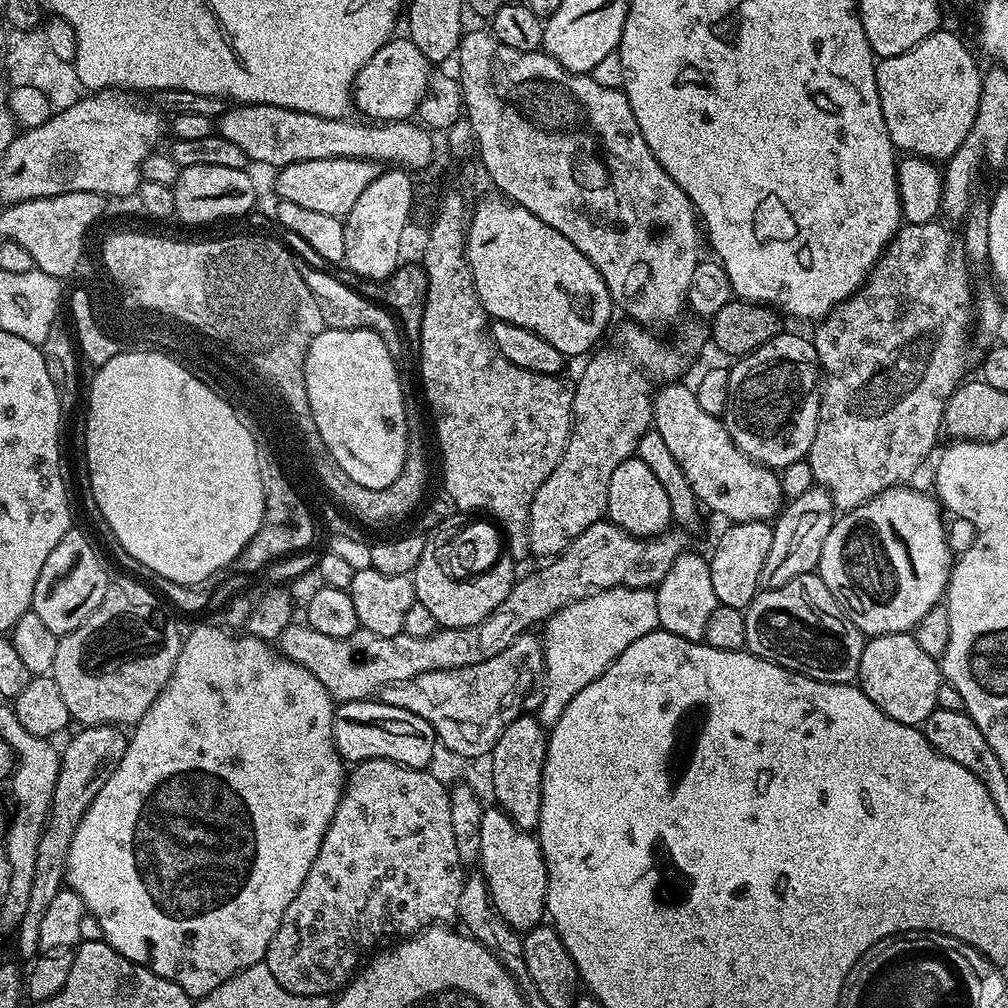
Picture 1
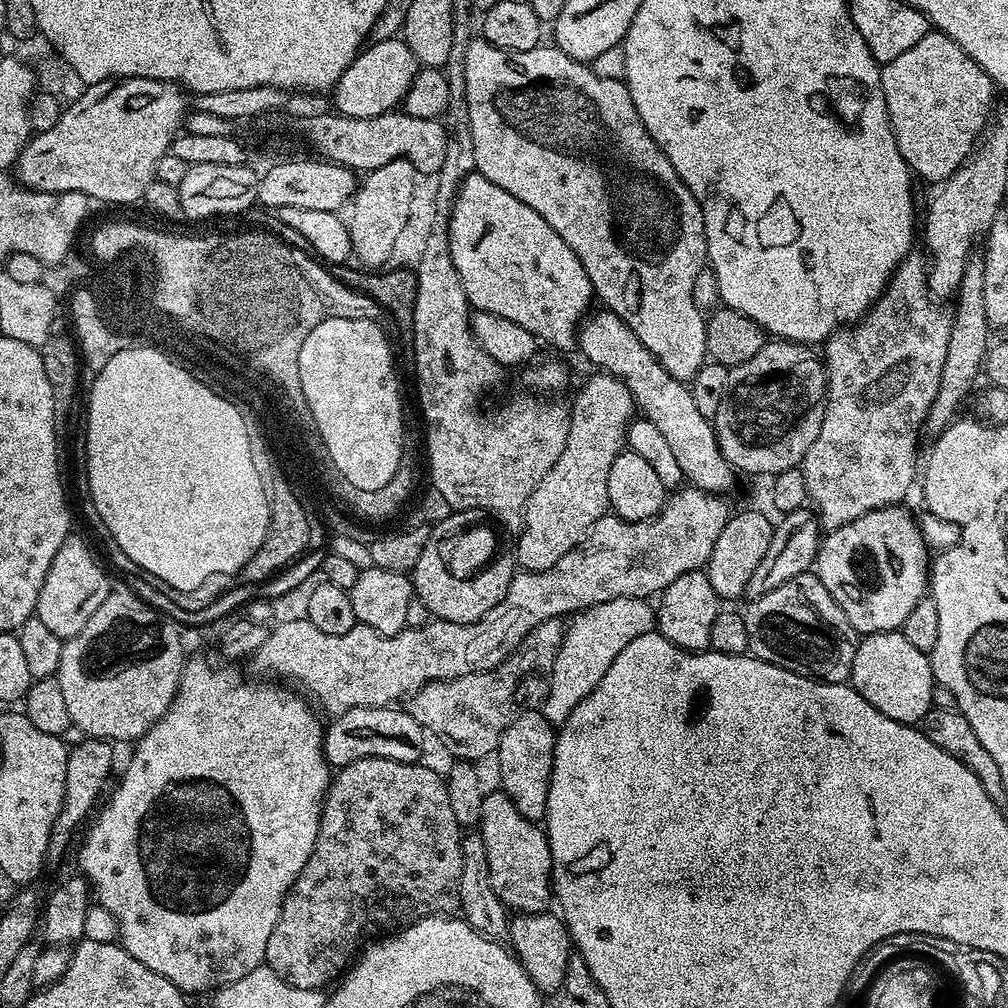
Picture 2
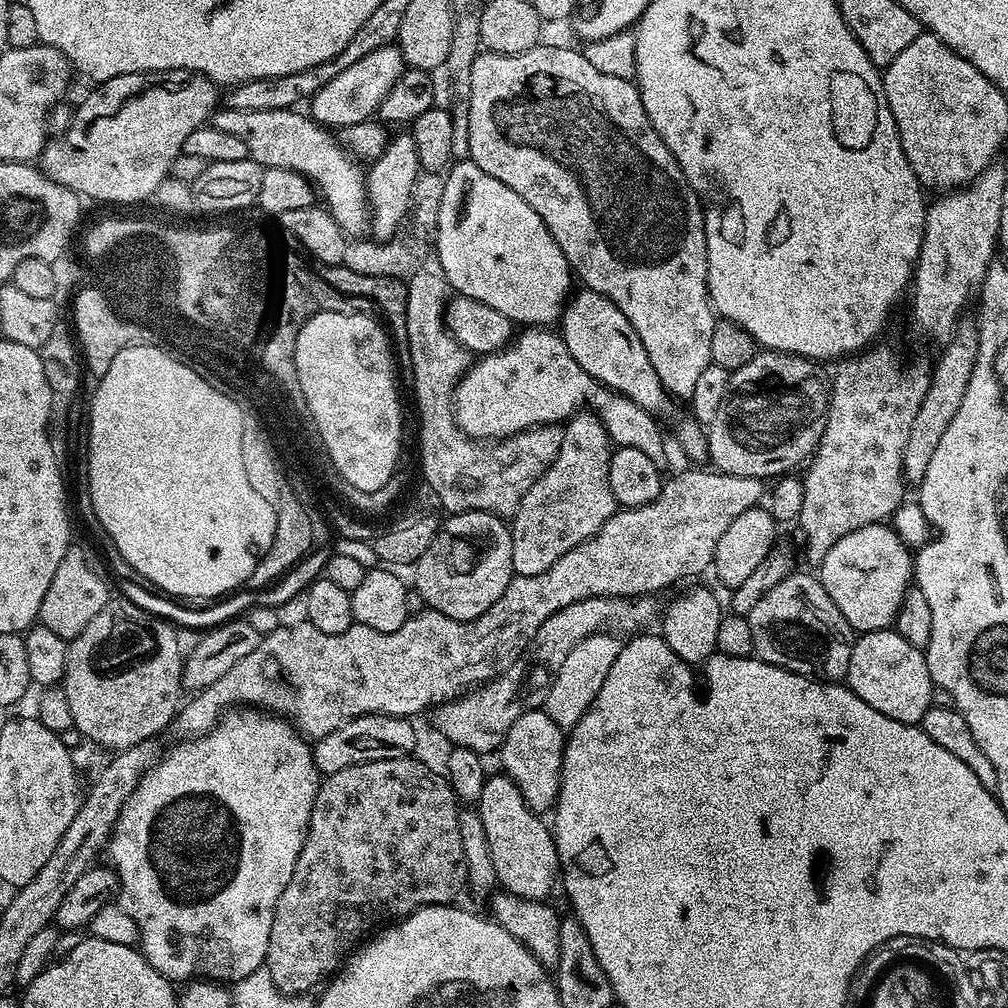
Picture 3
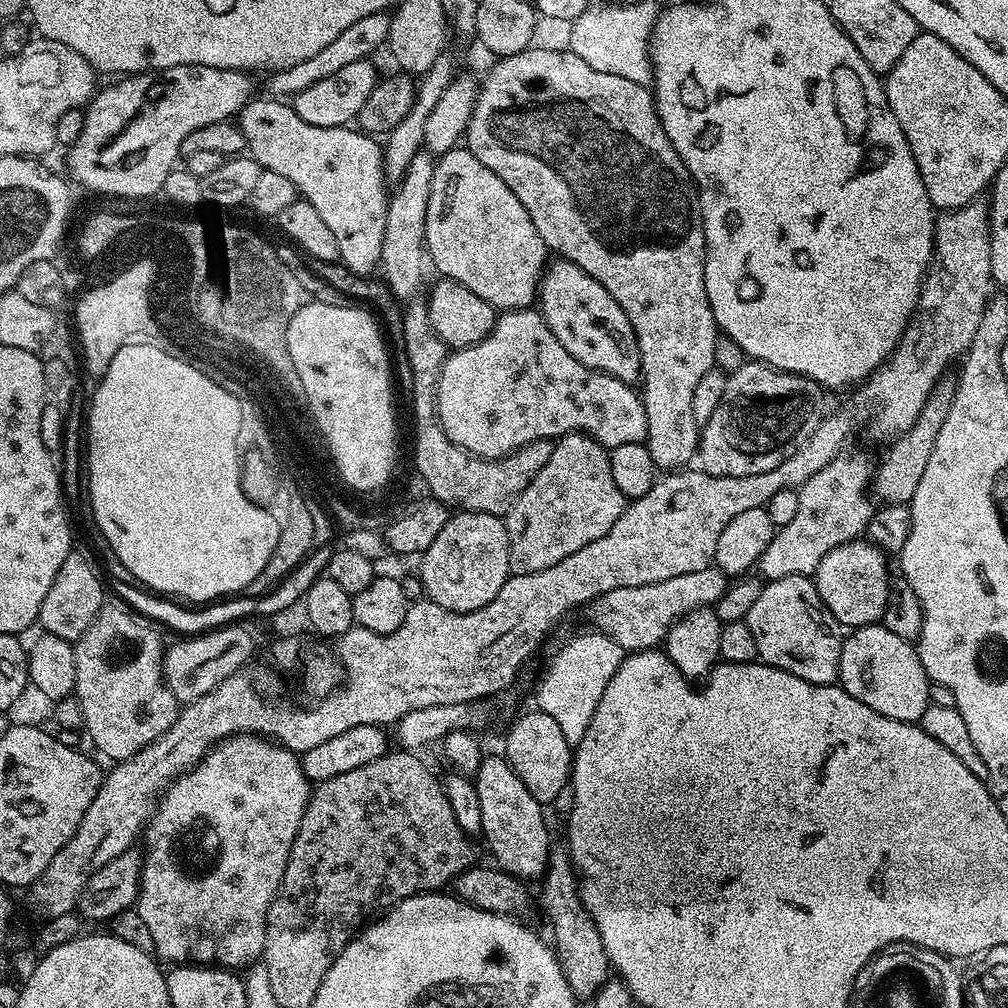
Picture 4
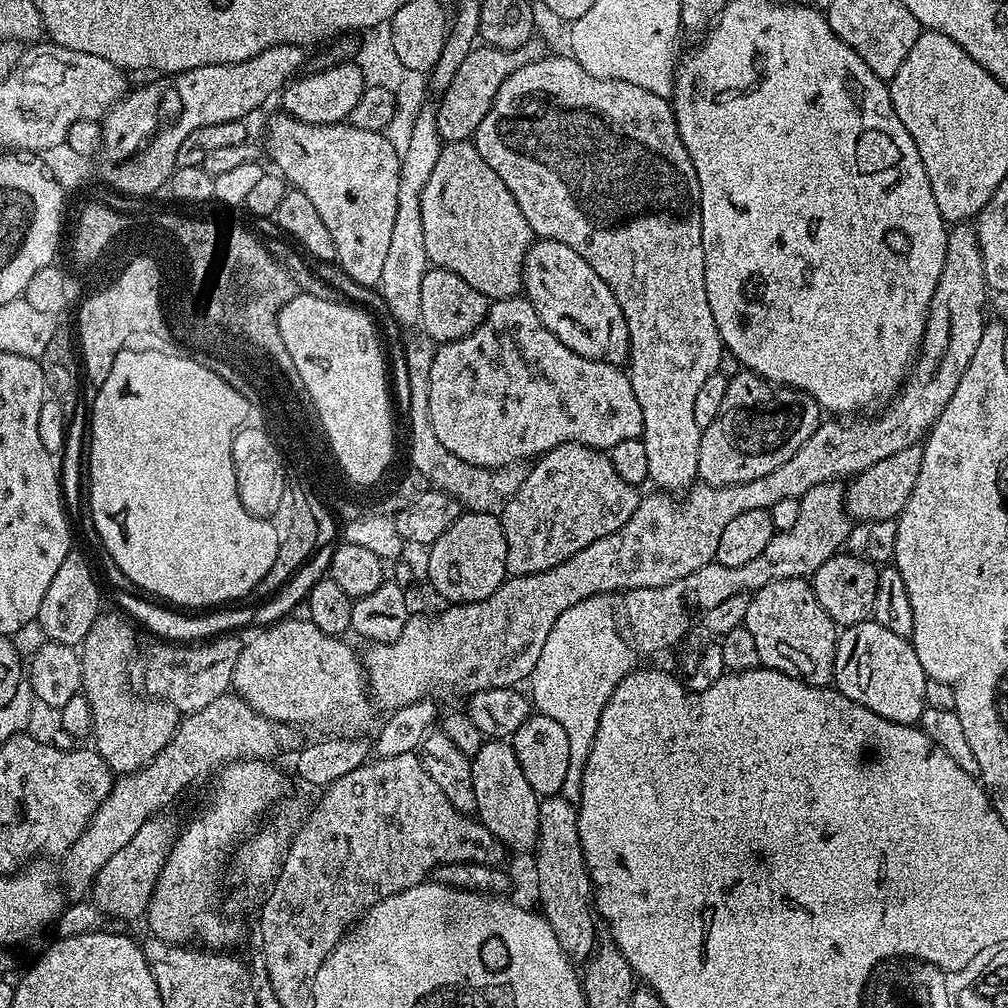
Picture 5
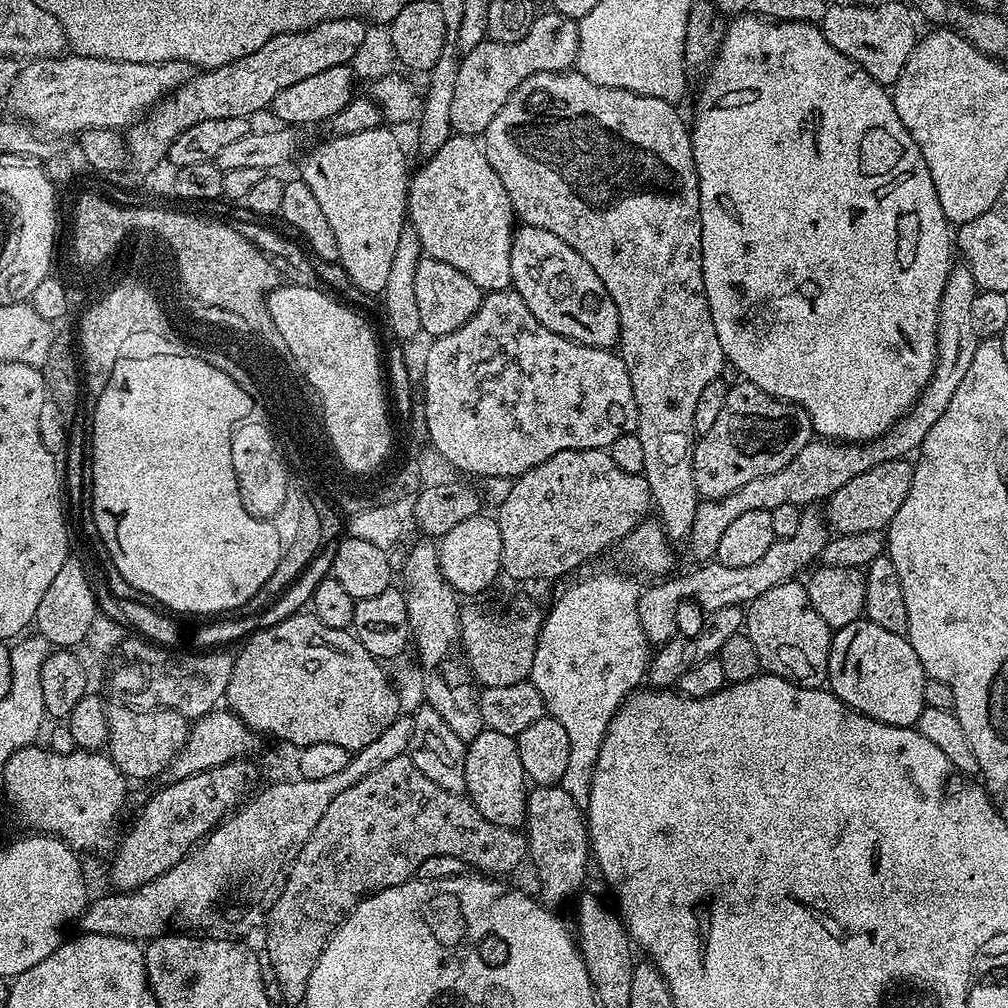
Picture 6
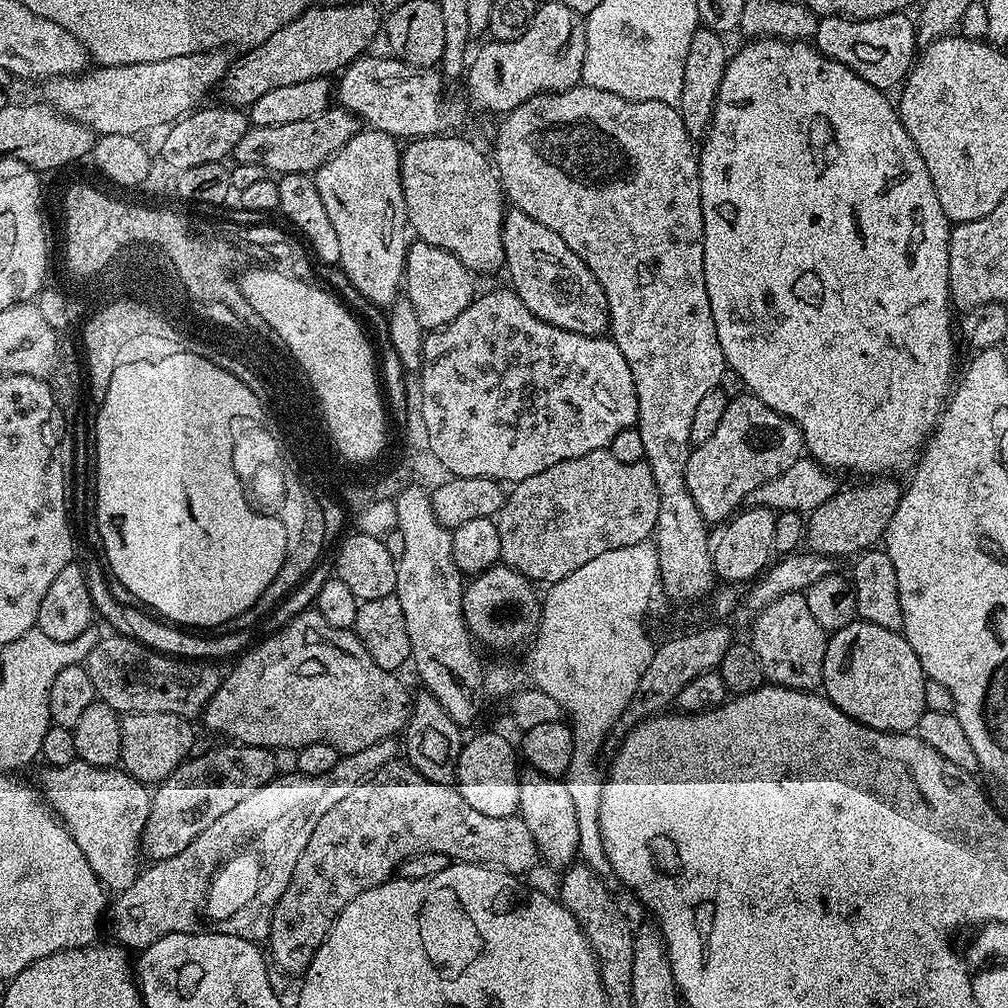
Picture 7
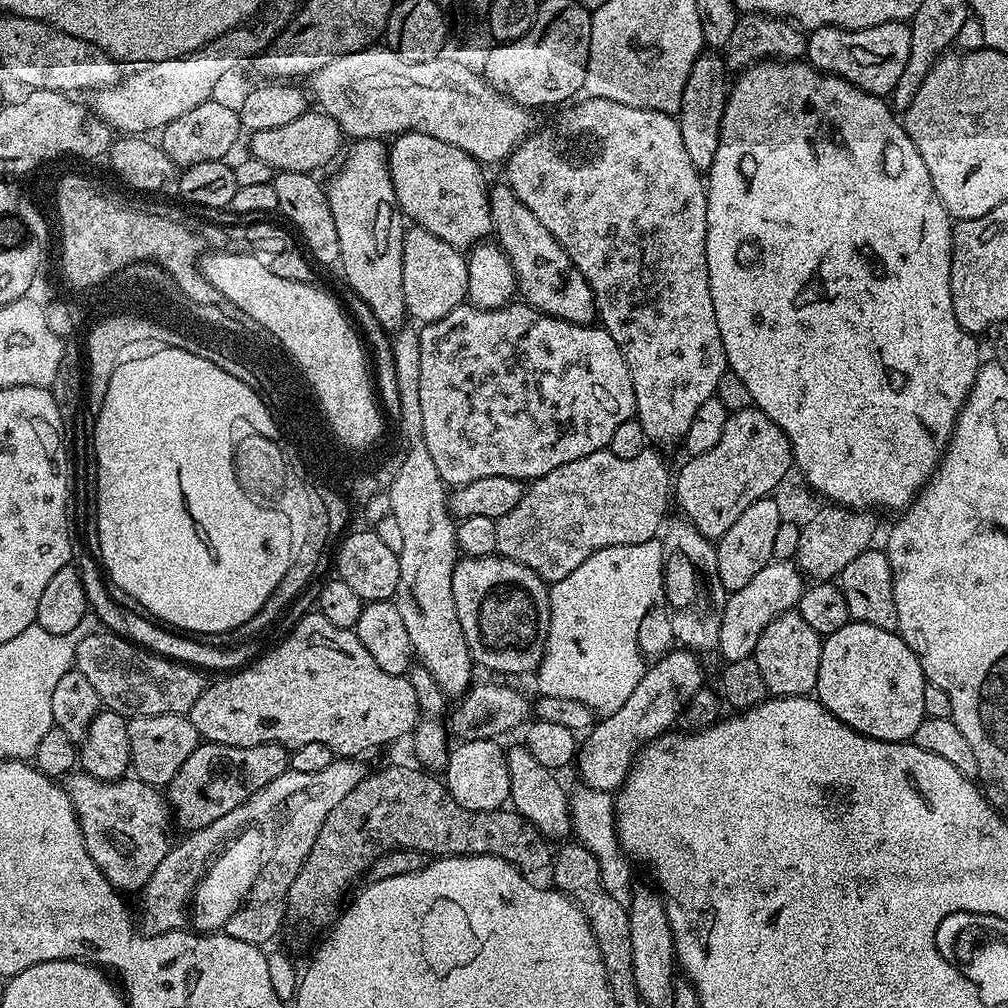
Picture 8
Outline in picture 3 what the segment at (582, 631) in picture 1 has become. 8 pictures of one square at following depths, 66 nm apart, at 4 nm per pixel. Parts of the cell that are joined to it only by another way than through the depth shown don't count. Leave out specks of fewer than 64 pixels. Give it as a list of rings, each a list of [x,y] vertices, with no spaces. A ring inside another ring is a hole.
[[[612,634],[587,636],[581,644],[574,646],[574,650],[570,650],[570,654],[564,656],[563,662],[555,669],[556,677],[548,688],[548,697],[542,704],[542,711],[554,718],[559,728],[571,730],[578,718],[586,714],[598,690],[602,690],[602,682],[606,682],[606,674],[610,674],[610,666],[614,666],[614,658],[618,658],[622,647],[621,641],[616,640],[619,639]]]

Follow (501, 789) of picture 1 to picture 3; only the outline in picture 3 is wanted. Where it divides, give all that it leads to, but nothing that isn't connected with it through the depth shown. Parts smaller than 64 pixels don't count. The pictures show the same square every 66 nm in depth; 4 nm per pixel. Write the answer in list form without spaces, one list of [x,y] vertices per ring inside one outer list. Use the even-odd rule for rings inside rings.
[[[542,710],[536,712],[521,711],[514,726],[506,734],[500,744],[498,757],[503,775],[508,776],[518,786],[522,798],[526,798],[526,806],[537,814],[551,813],[556,807],[556,799],[560,793],[560,775],[562,774],[562,758],[564,757],[565,729],[559,728]]]

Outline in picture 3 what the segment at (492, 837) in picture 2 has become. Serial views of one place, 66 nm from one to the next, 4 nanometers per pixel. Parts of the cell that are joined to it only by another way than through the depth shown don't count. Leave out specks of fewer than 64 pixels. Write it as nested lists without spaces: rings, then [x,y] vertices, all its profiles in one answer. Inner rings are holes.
[[[503,774],[489,775],[482,786],[481,796],[478,801],[478,811],[482,818],[482,827],[486,829],[486,842],[490,842],[490,858],[494,858],[496,883],[501,889],[510,894],[518,894],[522,898],[547,901],[552,887],[557,887],[560,876],[560,859],[556,849],[556,838],[551,827],[543,824],[541,817],[526,806],[526,798],[514,786],[510,777]]]

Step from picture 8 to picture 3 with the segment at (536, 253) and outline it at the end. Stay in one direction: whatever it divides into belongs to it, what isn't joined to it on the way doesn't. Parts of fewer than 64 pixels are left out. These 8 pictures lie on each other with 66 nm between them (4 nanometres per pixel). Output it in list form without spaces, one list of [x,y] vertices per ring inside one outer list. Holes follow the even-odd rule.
[[[587,290],[578,292],[565,304],[558,321],[559,335],[574,362],[578,362],[586,374],[593,376],[604,387],[628,396],[642,406],[642,410],[660,414],[670,403],[668,391],[662,386],[658,374],[654,374],[646,346],[642,346],[642,338],[634,334],[634,326],[630,326],[626,314],[622,314],[622,310],[618,310],[618,306],[614,306],[614,302],[602,294]]]

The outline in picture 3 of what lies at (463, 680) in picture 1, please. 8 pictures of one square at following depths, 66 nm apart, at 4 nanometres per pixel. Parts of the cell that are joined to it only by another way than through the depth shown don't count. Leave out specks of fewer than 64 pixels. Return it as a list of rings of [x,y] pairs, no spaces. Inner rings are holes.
[[[591,596],[585,600],[574,602],[574,606],[566,606],[558,610],[558,614],[550,614],[542,626],[538,626],[538,634],[528,643],[524,654],[509,666],[500,676],[495,676],[492,680],[487,680],[485,684],[477,684],[476,687],[468,689],[467,692],[461,692],[455,700],[448,700],[445,704],[435,705],[430,712],[430,723],[441,731],[455,747],[465,747],[466,750],[472,750],[479,754],[486,752],[495,753],[500,744],[506,738],[510,726],[514,726],[517,716],[522,711],[522,705],[516,699],[520,696],[520,691],[524,688],[524,675],[528,672],[531,664],[552,664],[559,666],[563,662],[564,656],[574,650],[576,644],[581,644],[587,636],[594,636],[600,633],[604,634],[636,634],[652,620],[652,615],[656,612],[655,599],[652,596]]]

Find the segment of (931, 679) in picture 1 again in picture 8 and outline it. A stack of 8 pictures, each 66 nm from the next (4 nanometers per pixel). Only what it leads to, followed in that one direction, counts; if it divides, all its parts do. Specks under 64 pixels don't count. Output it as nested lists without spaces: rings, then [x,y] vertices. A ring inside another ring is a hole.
[[[849,622],[823,637],[815,699],[846,726],[886,742],[908,742],[924,721],[924,671],[896,632]]]

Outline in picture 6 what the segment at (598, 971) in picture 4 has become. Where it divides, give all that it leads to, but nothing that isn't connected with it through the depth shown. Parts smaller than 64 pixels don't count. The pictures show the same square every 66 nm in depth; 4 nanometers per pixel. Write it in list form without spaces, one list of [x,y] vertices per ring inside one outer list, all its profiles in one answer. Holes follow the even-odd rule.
[[[559,786],[533,787],[528,794],[526,835],[530,864],[536,867],[543,903],[557,906],[563,900],[571,901],[588,876],[588,864],[590,868],[588,821],[581,801],[570,798],[570,794]]]

